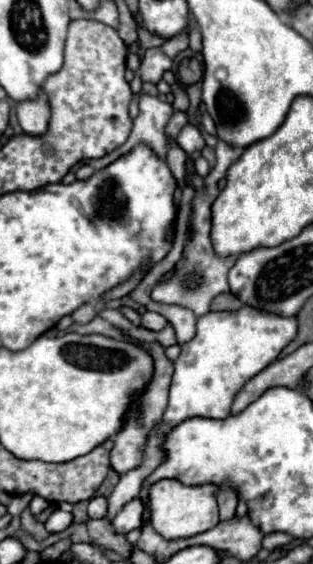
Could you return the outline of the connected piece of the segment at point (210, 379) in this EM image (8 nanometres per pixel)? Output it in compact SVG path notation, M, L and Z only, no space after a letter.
M241 306L233 312L207 312L207 316L197 318L197 334L181 344L181 354L175 360L175 372L169 388L169 404L161 422L149 432L143 446L143 462L125 472L109 496L111 520L127 502L139 498L145 478L165 460L163 442L165 436L183 420L191 416L217 416L227 418L231 414L231 404L239 388L267 368L281 350L297 336L295 316L267 316L267 312L255 312L255 308Z

